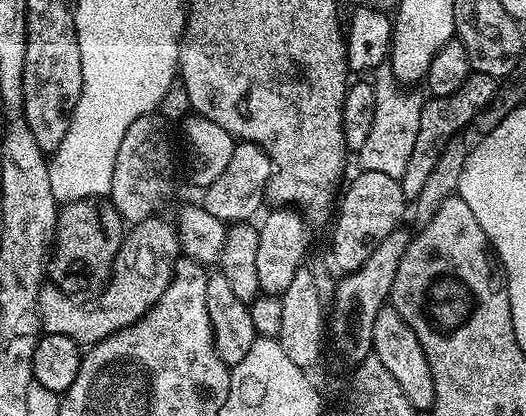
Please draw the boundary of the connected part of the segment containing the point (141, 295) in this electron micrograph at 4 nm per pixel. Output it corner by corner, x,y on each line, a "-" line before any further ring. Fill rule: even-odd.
153,215
137,222
132,228
125,232
116,261
112,265
111,277
92,297
93,301
80,302
82,300
64,293
56,284
45,284
40,290
41,326
56,331
70,331
70,336
80,346
91,347
145,317
150,307
162,299
162,291
170,287
172,273
182,257
176,226
171,220
163,221
160,215

